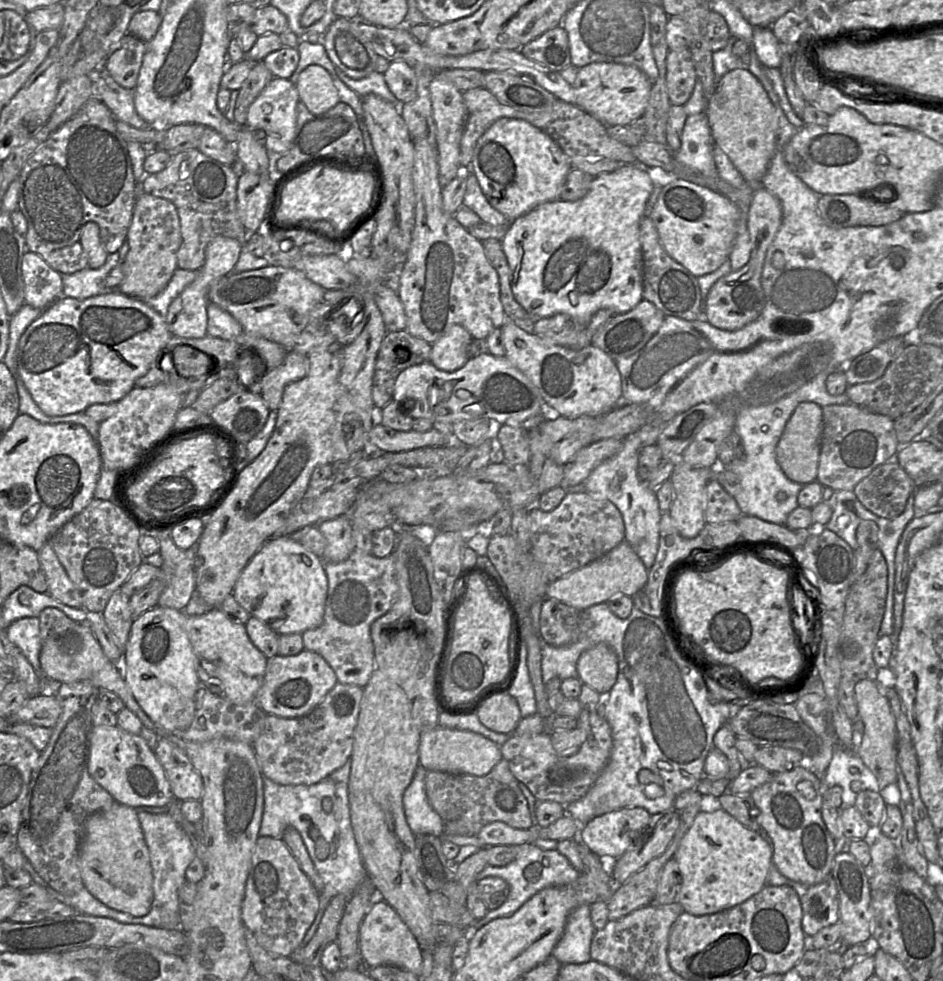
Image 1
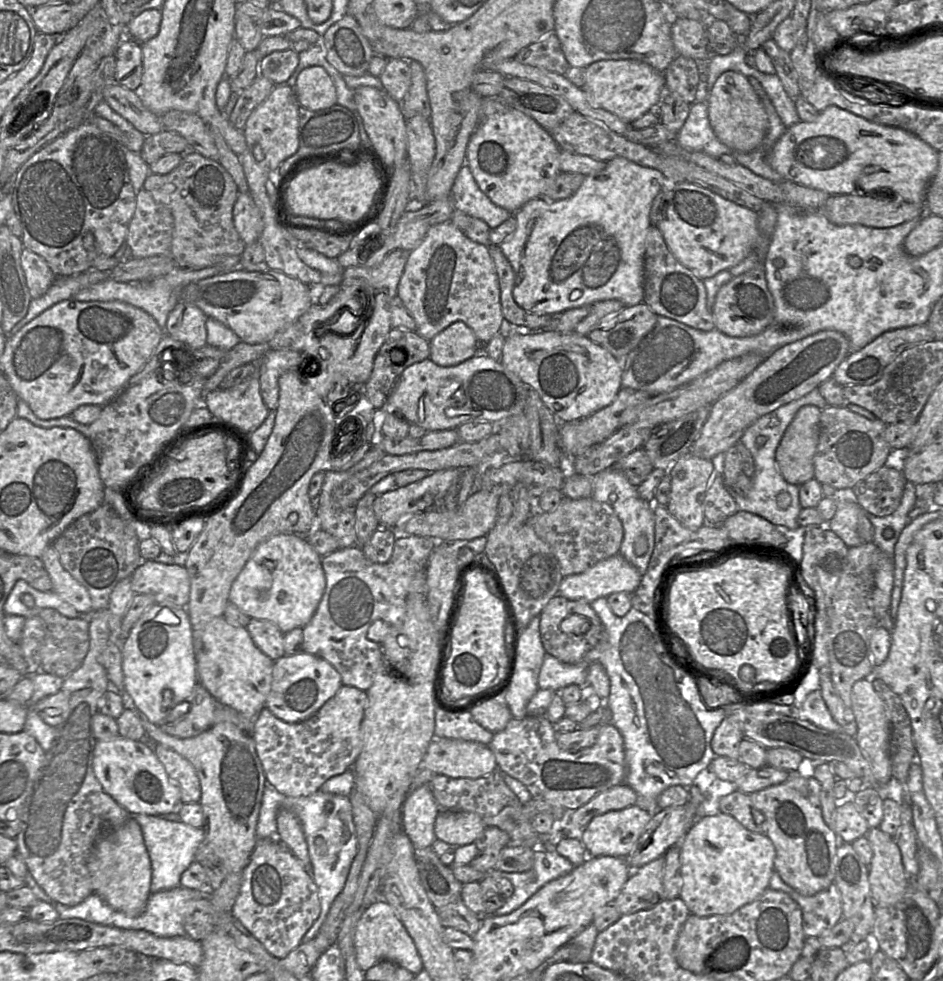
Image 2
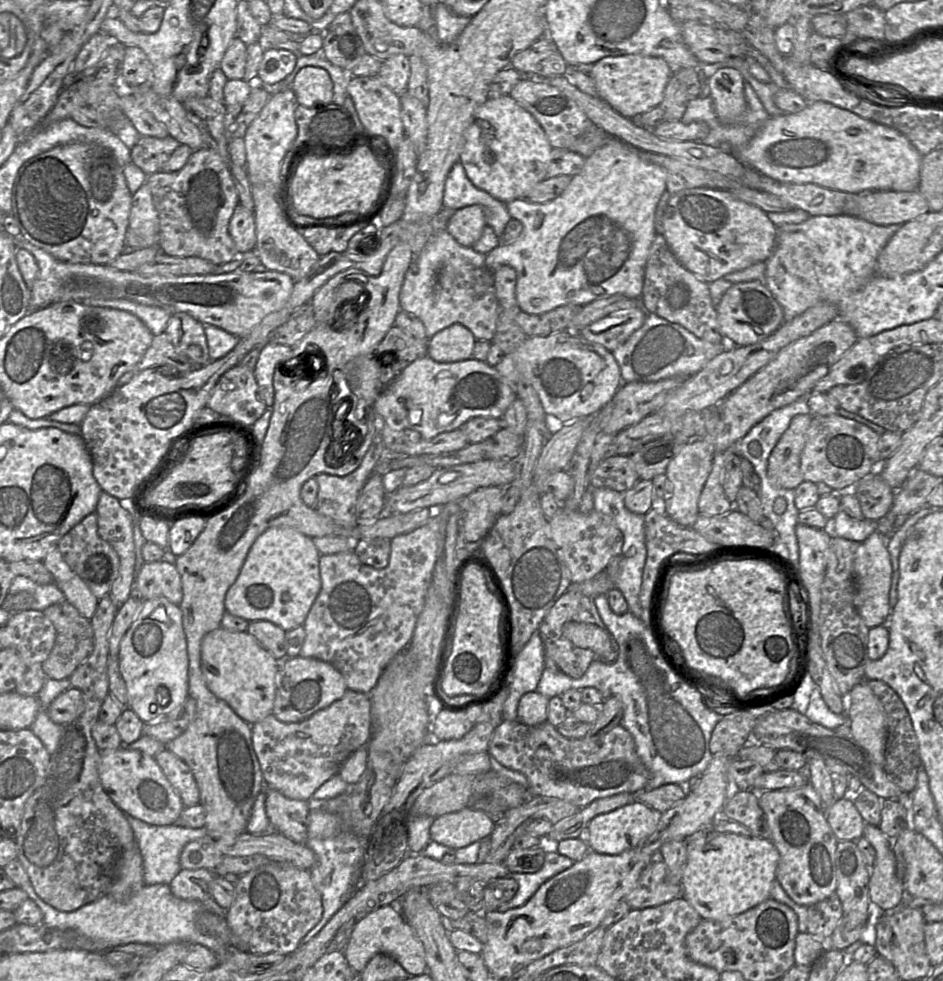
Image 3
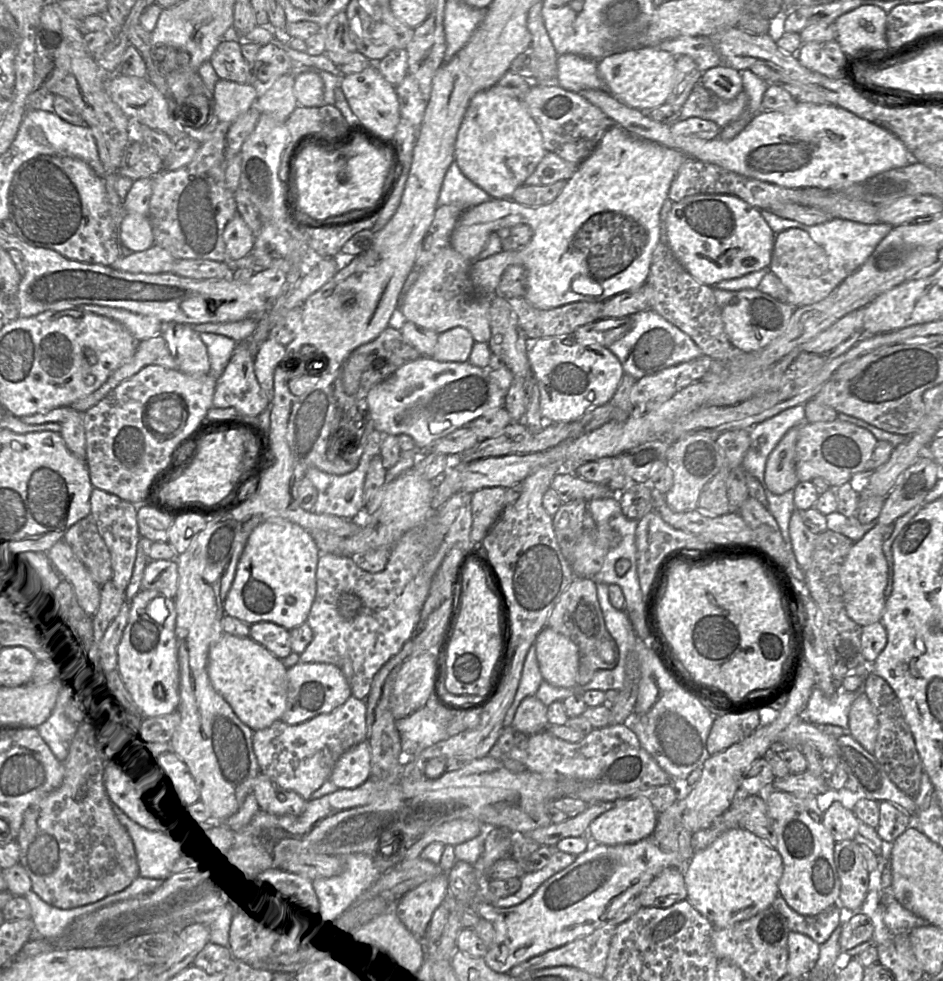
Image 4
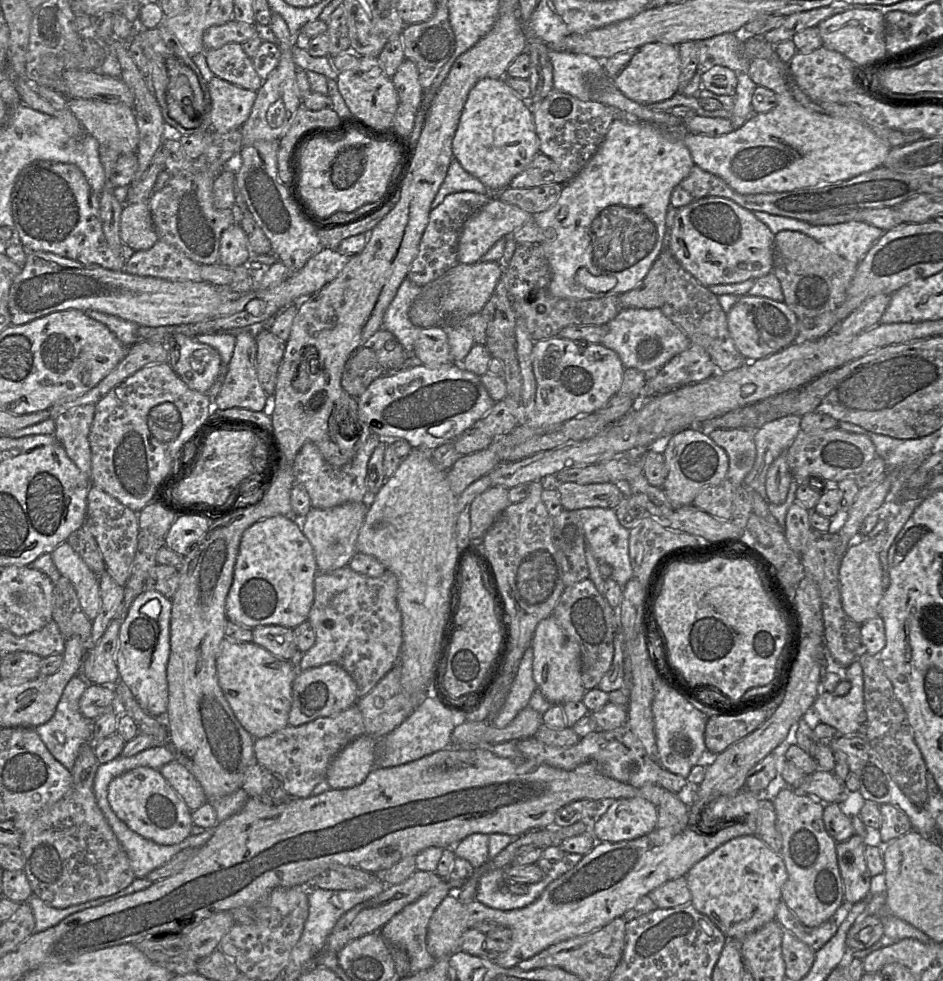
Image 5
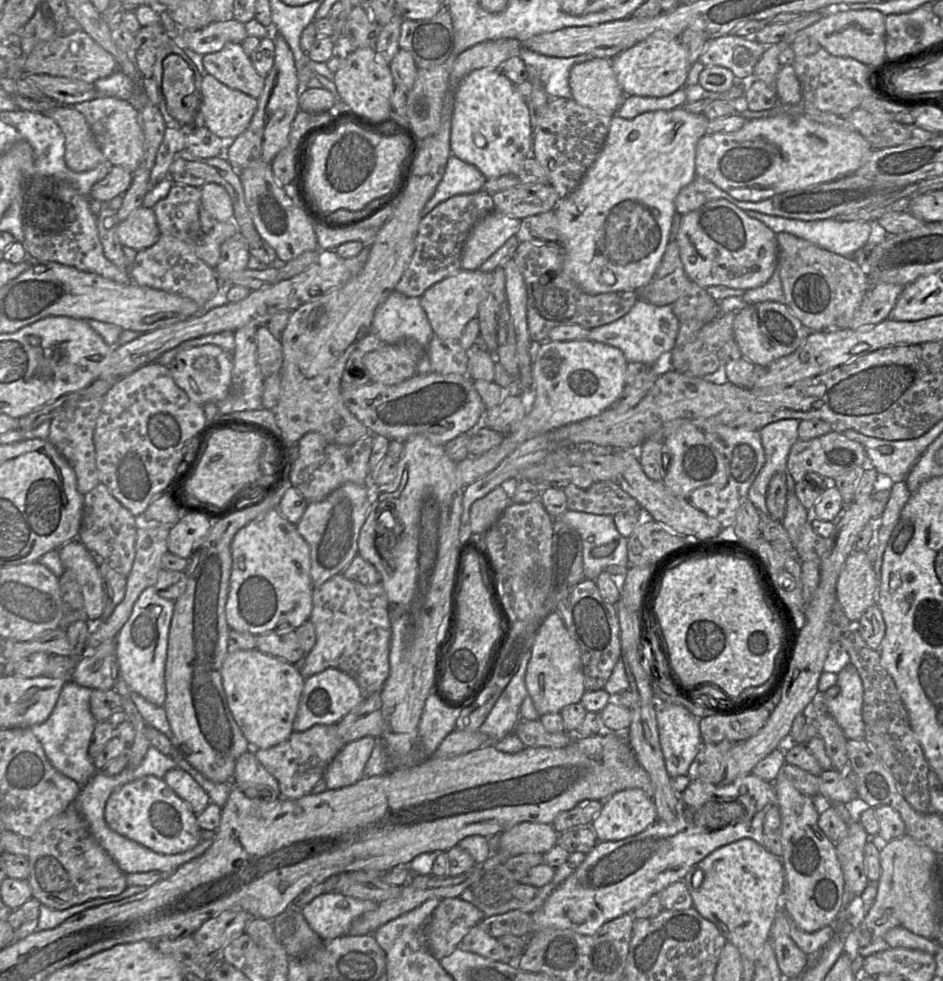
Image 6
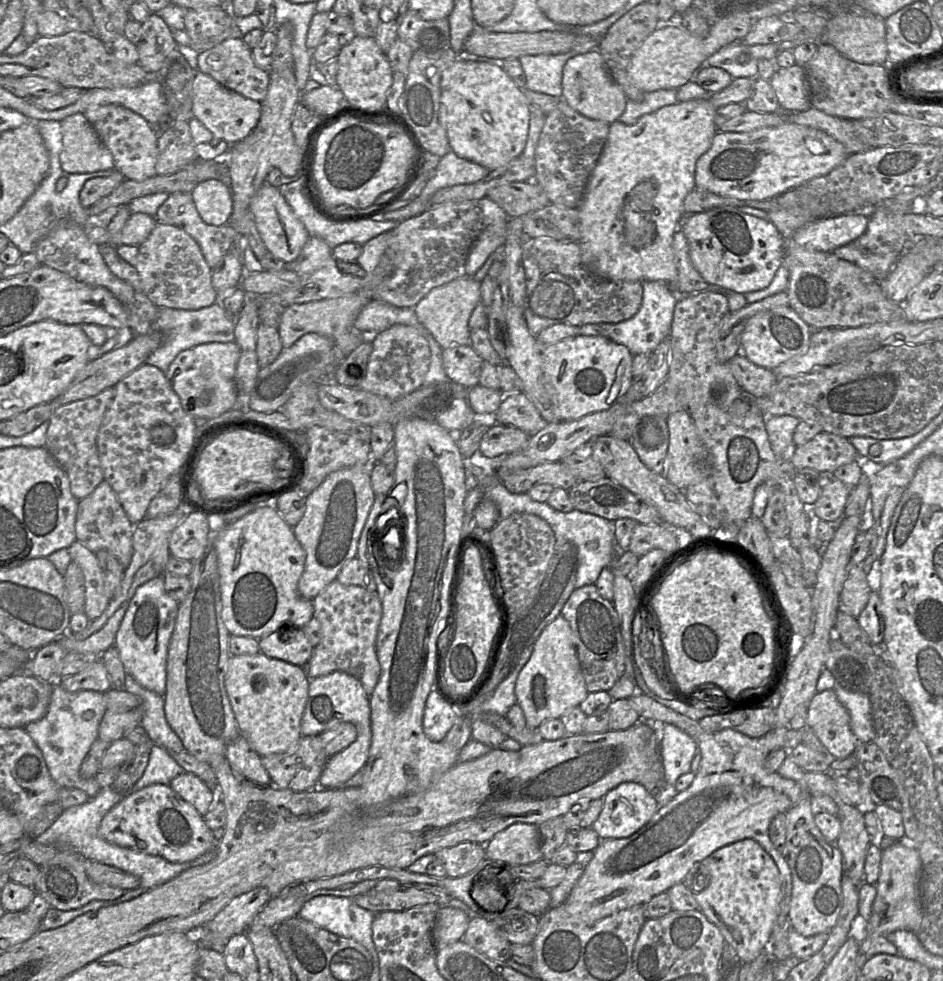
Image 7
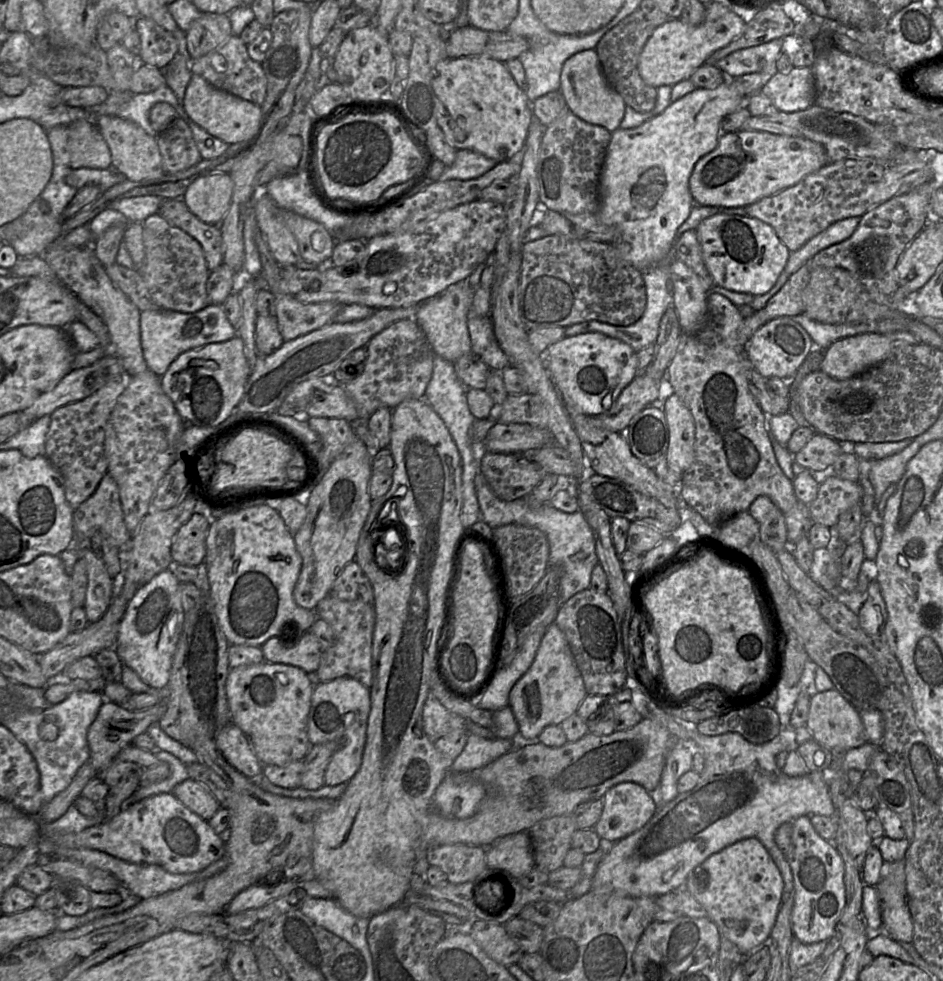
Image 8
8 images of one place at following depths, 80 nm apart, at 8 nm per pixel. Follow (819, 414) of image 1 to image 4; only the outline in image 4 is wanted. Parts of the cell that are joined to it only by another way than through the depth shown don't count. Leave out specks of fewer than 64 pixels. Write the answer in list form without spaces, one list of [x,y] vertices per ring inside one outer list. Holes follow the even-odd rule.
[[[800,426],[790,428],[768,456],[764,480],[773,494],[781,495],[799,483],[795,468],[795,449]]]

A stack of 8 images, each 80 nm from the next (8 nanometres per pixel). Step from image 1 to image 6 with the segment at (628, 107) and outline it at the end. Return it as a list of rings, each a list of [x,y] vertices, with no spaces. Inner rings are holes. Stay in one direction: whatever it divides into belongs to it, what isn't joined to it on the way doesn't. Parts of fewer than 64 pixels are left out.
[[[655,32],[614,57],[611,66],[625,96],[662,98],[685,87],[692,65],[687,60],[679,37],[669,33]]]

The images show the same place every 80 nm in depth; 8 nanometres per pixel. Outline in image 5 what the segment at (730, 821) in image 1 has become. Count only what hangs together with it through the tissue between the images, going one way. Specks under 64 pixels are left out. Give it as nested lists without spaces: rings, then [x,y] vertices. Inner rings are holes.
[[[756,835],[739,836],[725,842],[695,863],[685,875],[693,907],[707,916],[728,940],[737,941],[776,919],[776,909],[782,900],[782,887],[787,877],[788,873],[781,855],[771,850]]]

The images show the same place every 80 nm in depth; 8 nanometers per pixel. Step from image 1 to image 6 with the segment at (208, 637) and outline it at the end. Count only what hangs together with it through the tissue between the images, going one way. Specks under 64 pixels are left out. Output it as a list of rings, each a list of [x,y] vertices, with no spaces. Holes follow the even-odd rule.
[[[258,649],[230,651],[221,677],[229,709],[252,749],[268,749],[290,737],[305,683],[294,664]]]

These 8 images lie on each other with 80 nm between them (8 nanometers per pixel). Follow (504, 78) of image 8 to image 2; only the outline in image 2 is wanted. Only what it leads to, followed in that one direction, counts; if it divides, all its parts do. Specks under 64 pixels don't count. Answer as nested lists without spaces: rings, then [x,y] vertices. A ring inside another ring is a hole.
[[[508,107],[506,111],[480,121],[467,145],[466,164],[481,191],[513,215],[529,200],[542,197],[546,188],[561,173],[560,151],[550,133],[535,120]]]

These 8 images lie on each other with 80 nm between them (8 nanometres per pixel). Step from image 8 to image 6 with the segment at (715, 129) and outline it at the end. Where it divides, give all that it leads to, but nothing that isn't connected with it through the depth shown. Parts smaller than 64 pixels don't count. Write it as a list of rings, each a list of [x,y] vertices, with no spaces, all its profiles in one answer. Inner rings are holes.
[[[683,107],[669,111],[654,111],[638,115],[633,119],[612,116],[609,132],[604,145],[594,163],[590,166],[578,187],[565,198],[559,199],[554,210],[559,224],[560,244],[563,250],[563,269],[565,273],[585,292],[601,294],[613,291],[637,291],[647,285],[659,266],[668,243],[671,240],[673,218],[676,214],[675,198],[680,190],[696,177],[696,146],[707,134],[709,120],[704,114],[687,112]]]

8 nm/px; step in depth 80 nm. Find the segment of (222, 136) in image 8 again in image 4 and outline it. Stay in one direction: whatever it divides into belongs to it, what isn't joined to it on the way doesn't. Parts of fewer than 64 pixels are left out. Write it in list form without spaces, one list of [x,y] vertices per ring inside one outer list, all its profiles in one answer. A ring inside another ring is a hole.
[[[219,79],[213,91],[215,114],[219,122],[232,121],[247,112],[256,102],[261,88],[258,84],[240,84]]]

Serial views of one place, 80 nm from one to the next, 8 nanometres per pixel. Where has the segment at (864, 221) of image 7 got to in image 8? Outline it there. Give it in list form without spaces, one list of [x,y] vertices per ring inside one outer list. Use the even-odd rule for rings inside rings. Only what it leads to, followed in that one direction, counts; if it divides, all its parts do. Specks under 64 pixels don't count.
[[[850,217],[833,223],[800,249],[791,252],[788,259],[795,259],[795,263],[802,263],[803,266],[821,250],[848,239],[856,230],[859,222],[860,217]]]

